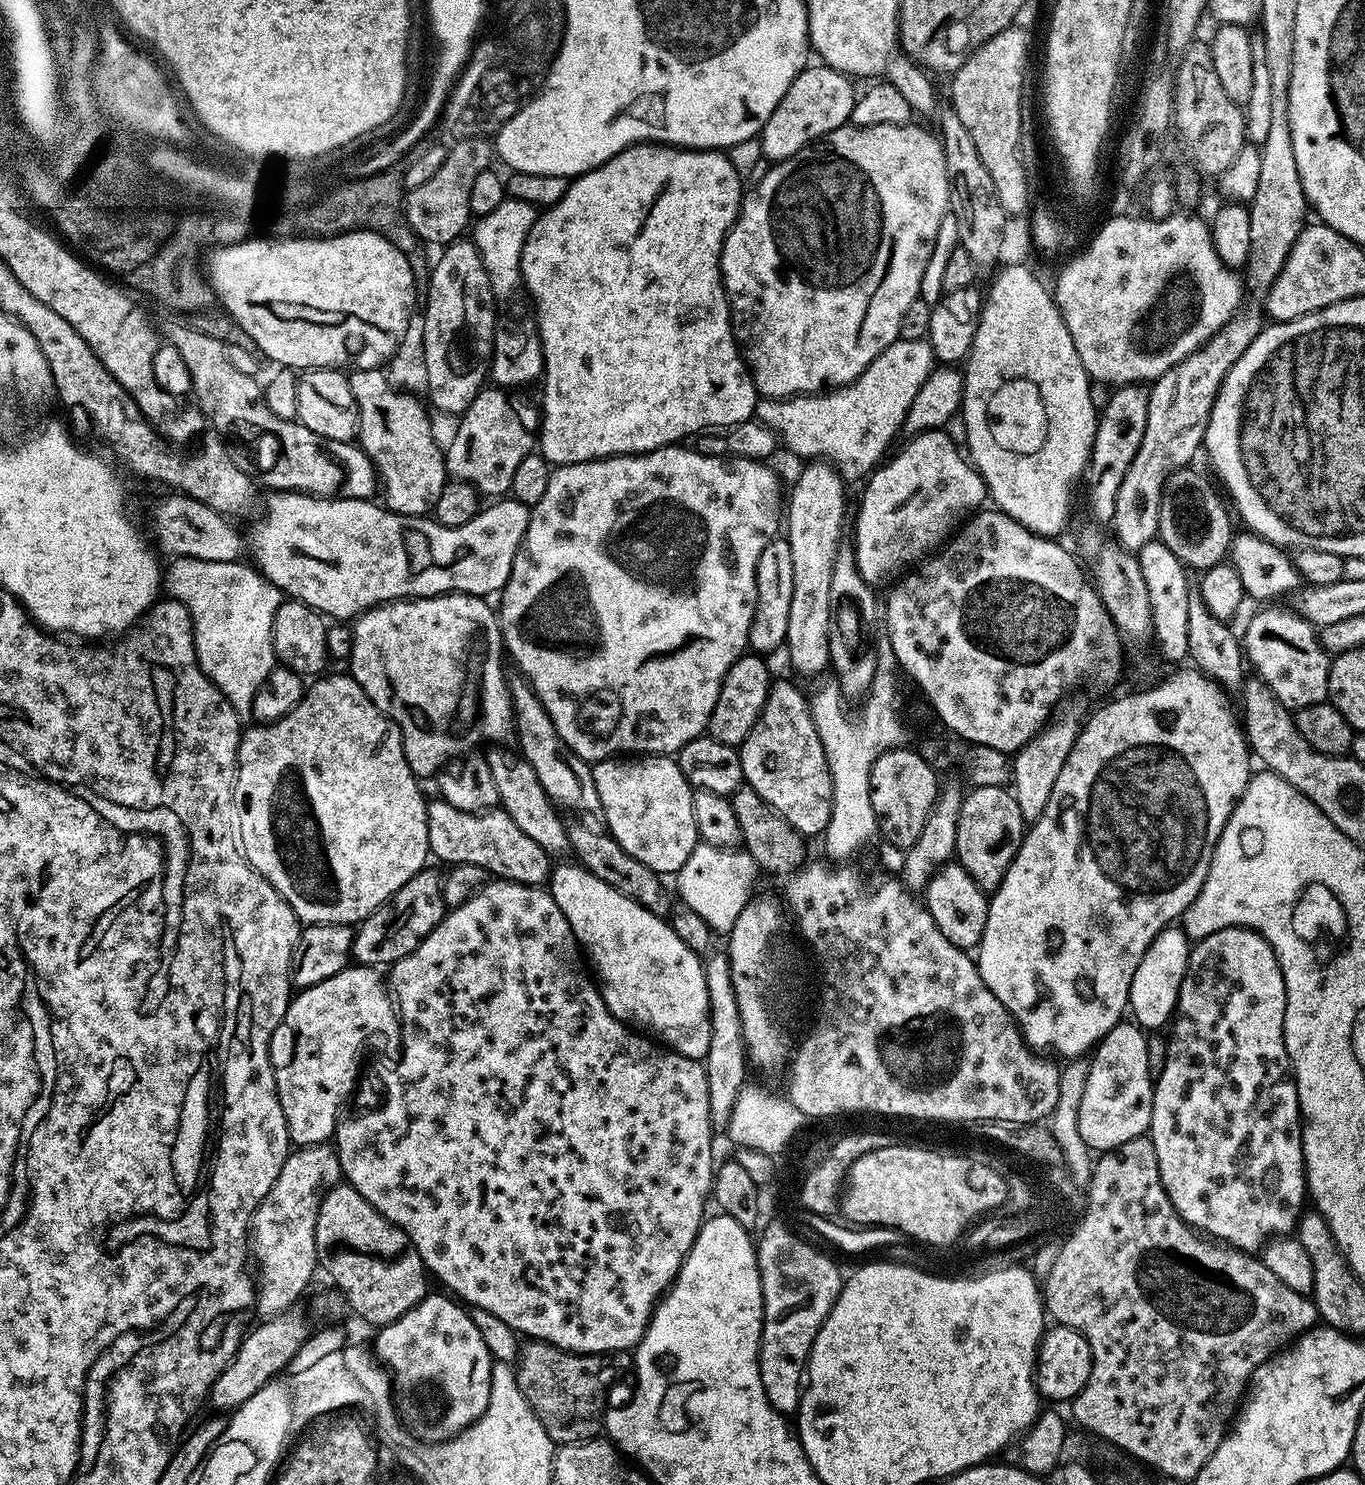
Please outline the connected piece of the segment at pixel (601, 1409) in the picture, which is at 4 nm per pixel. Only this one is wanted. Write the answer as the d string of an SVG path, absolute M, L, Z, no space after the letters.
M529 1339L521 1347L514 1371L526 1402L534 1410L538 1422L542 1422L542 1430L546 1430L553 1445L559 1446L580 1444L601 1435L609 1403L608 1387L619 1378L623 1368L631 1369L633 1364L628 1352L567 1352L545 1340Z

